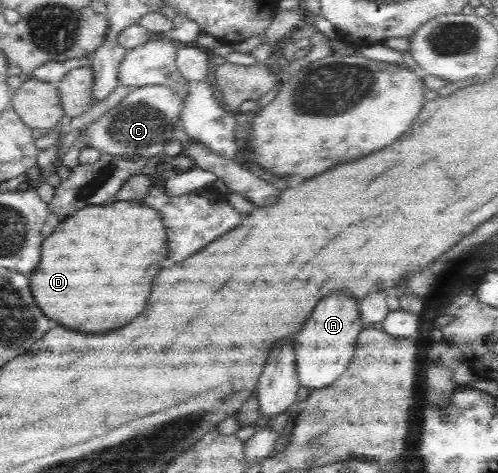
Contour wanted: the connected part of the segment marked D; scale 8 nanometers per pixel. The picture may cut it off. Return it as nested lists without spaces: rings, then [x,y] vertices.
[[[135,201],[93,205],[67,216],[52,233],[43,242],[41,264],[31,278],[33,298],[47,318],[57,320],[65,328],[99,334],[115,330],[139,316],[151,294],[153,278],[159,274],[157,262],[161,262],[169,248],[159,211]]]

